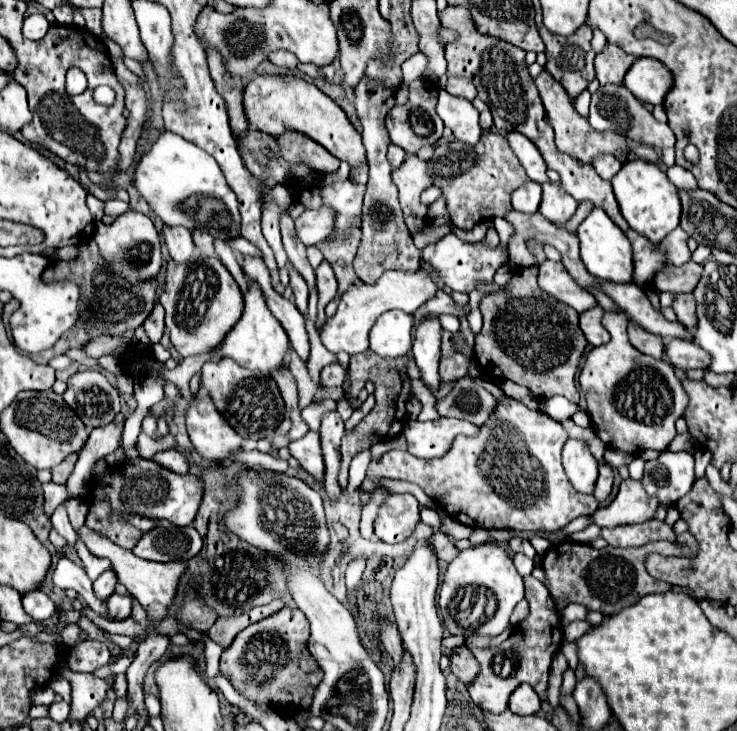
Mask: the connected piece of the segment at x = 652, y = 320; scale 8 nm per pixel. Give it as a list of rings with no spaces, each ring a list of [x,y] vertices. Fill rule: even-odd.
[[[600,280],[598,286],[600,292],[610,296],[612,302],[618,306],[618,310],[622,310],[630,318],[630,322],[638,324],[640,328],[658,334],[662,338],[692,338],[680,322],[668,322],[660,312],[656,312],[648,302],[644,290],[634,282],[616,284]]]

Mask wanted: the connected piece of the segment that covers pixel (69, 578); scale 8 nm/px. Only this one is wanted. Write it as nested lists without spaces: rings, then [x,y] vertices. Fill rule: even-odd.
[[[60,558],[58,564],[56,564],[56,568],[54,568],[54,572],[52,572],[52,582],[54,582],[54,586],[58,586],[58,588],[62,588],[62,590],[74,588],[78,594],[84,596],[86,604],[88,604],[94,612],[98,612],[100,616],[106,618],[106,614],[108,614],[108,612],[106,612],[106,602],[100,602],[100,600],[94,596],[94,592],[92,592],[92,580],[86,576],[84,568],[76,566],[76,564],[74,564],[72,560],[68,560],[68,558]]]

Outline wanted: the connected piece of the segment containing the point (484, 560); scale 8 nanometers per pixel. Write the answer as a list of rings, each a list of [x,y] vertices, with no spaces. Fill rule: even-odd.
[[[482,544],[482,546],[474,546],[468,550],[462,550],[458,554],[458,560],[448,564],[448,570],[444,574],[444,582],[440,586],[440,596],[438,596],[438,608],[440,608],[440,616],[444,626],[448,628],[450,634],[480,634],[480,636],[498,636],[502,634],[508,626],[510,626],[510,614],[514,610],[514,606],[524,598],[524,584],[522,584],[522,576],[518,574],[518,570],[512,564],[512,558],[506,554],[506,550],[502,550],[500,546],[494,544]],[[466,586],[484,586],[486,590],[490,590],[496,596],[498,602],[498,610],[492,618],[486,618],[486,622],[480,622],[476,628],[472,628],[472,624],[468,624],[466,628],[462,626],[462,622],[458,622],[458,618],[454,618],[448,608],[458,608],[458,604],[454,606],[452,602],[462,602],[462,594],[466,590]]]

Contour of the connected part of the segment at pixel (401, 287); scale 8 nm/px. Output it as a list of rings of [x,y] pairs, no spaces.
[[[418,270],[414,274],[384,272],[384,276],[372,286],[360,284],[360,286],[348,288],[348,292],[344,292],[344,296],[338,302],[336,316],[326,318],[324,326],[320,328],[320,340],[322,340],[324,348],[330,350],[332,354],[346,352],[352,356],[352,354],[364,352],[364,350],[368,350],[368,332],[370,332],[372,324],[378,320],[378,316],[382,316],[388,310],[402,310],[406,314],[412,314],[434,294],[436,294],[436,284],[422,270]]]

